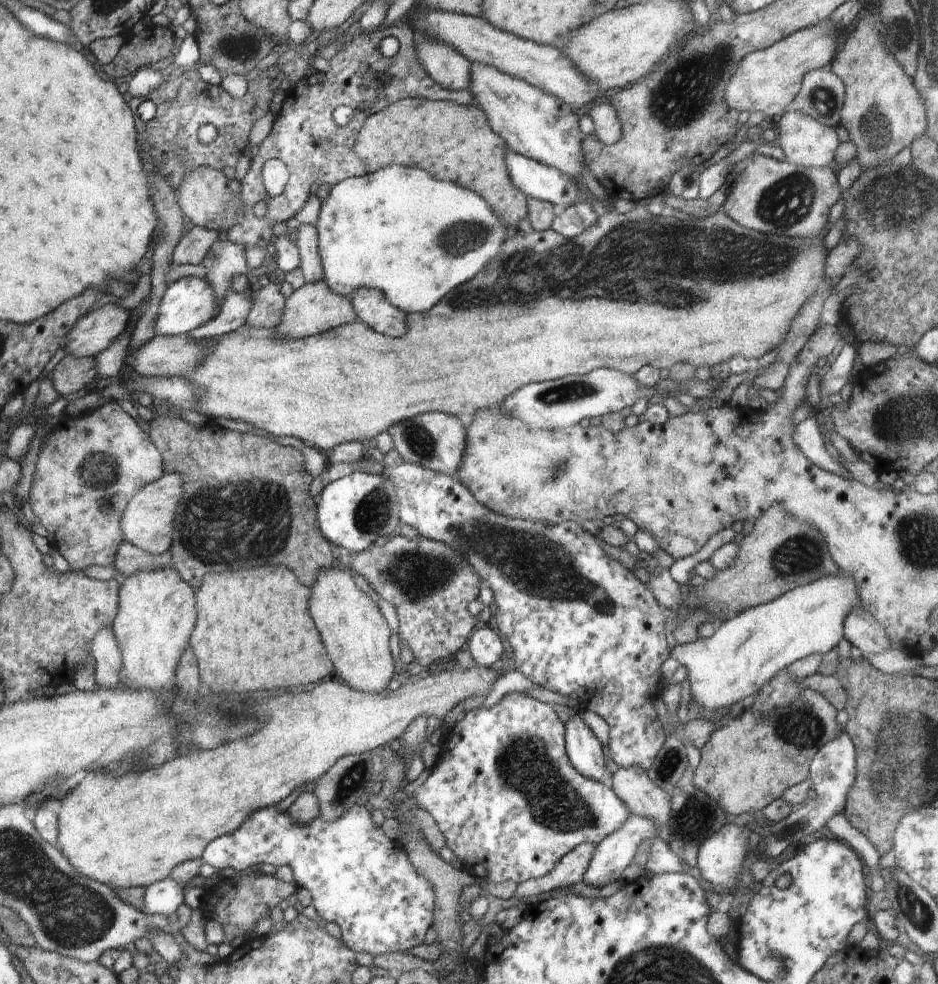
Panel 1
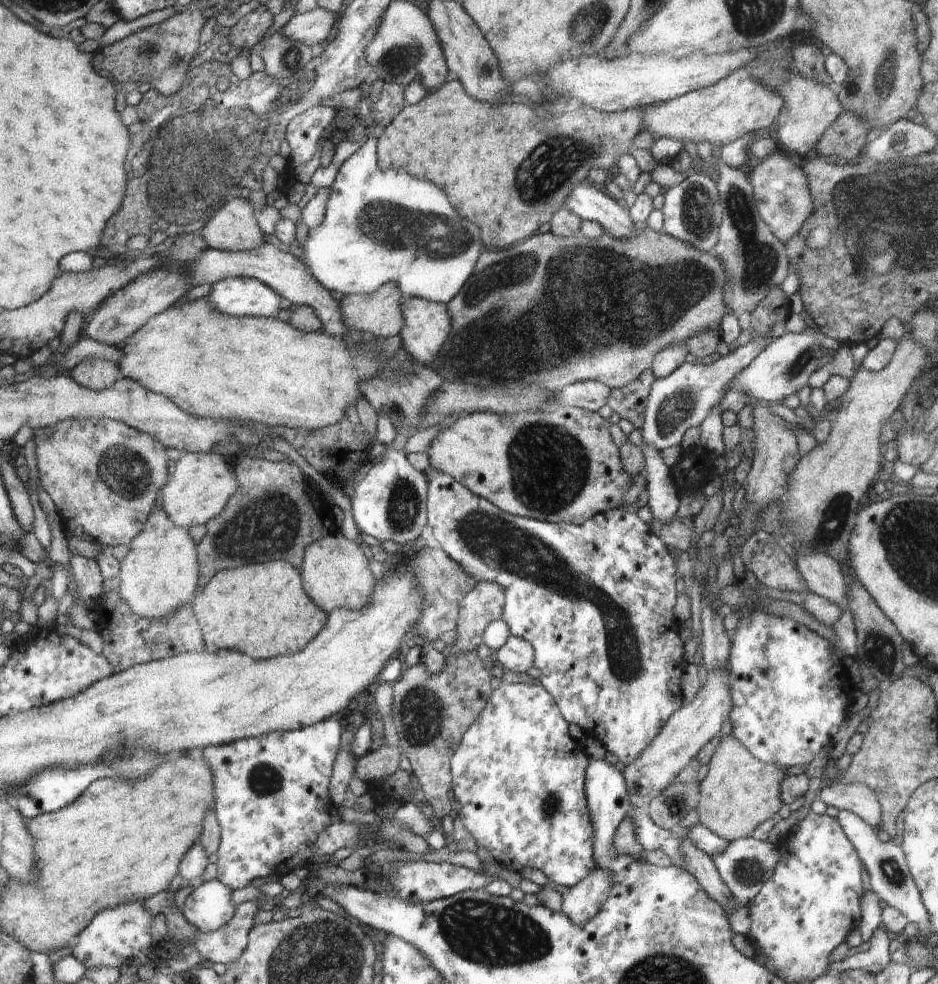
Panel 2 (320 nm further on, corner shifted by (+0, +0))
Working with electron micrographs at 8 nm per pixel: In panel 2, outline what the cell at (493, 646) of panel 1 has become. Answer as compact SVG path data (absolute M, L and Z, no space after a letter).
M510 636L494 654L504 668L516 673L525 673L534 663L533 646L525 639L516 636Z

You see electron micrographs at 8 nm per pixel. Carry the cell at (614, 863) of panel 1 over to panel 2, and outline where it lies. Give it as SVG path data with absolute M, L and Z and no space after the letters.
M594 870L586 878L582 878L578 885L566 887L552 882L544 884L559 892L564 900L562 911L574 924L586 924L590 918L594 918L609 900L614 886L614 878L610 870Z

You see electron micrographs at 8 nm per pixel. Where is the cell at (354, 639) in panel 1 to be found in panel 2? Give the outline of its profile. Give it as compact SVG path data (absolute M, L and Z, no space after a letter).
M340 531L314 542L306 550L305 562L302 562L300 572L306 588L305 594L310 596L313 603L318 602L318 606L326 614L337 608L360 612L374 602L374 578L360 550L360 544L344 538Z

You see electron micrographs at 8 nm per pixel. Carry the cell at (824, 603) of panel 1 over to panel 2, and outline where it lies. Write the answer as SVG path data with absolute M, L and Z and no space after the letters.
M729 668L724 672L708 672L698 688L691 702L682 706L682 709L665 723L657 740L650 744L642 756L636 762L624 766L622 774L625 775L633 807L645 808L652 798L656 798L660 792L668 788L670 782L678 776L678 772L686 768L692 758L697 757L702 746L719 737L722 724L734 706L733 699L730 698Z

